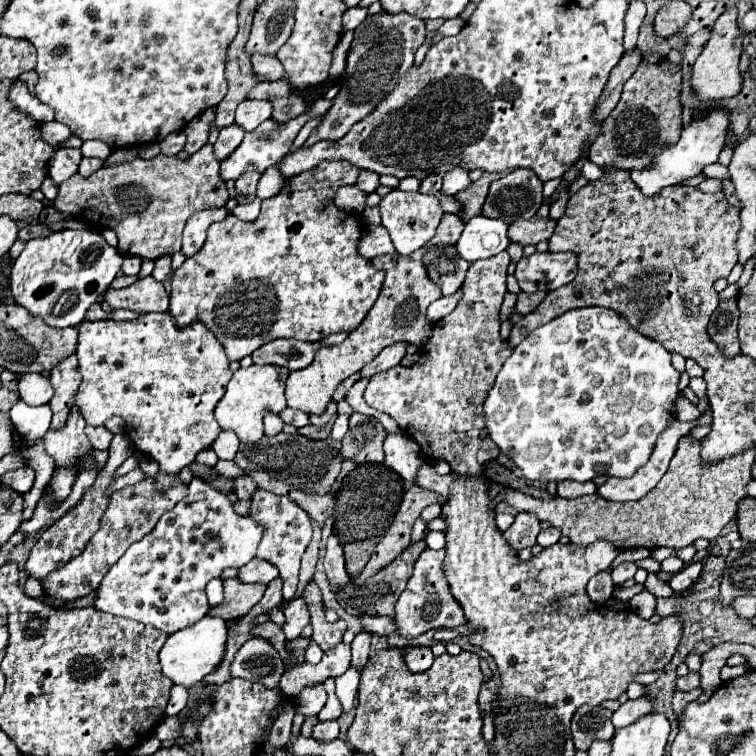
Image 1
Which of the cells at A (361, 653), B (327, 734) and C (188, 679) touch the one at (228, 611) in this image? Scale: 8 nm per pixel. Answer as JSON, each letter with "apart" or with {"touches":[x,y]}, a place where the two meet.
{"A":"apart","B":"apart","C":{"touches":[217,616]}}

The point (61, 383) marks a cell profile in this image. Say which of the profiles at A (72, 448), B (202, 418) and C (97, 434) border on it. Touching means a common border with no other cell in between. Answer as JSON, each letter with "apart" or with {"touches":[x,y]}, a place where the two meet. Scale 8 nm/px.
{"A":{"touches":[65,422]},"B":{"touches":[79,375]},"C":"apart"}

